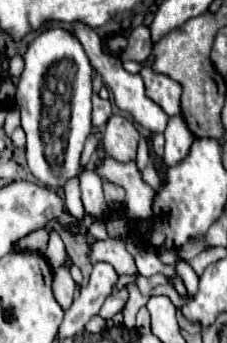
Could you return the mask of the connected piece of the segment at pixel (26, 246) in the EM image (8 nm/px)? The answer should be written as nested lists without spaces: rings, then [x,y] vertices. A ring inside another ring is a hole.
[[[38,230],[38,232],[32,232],[30,236],[22,238],[16,248],[22,250],[22,252],[34,252],[34,254],[42,256],[46,252],[46,244],[48,244],[48,232]]]

